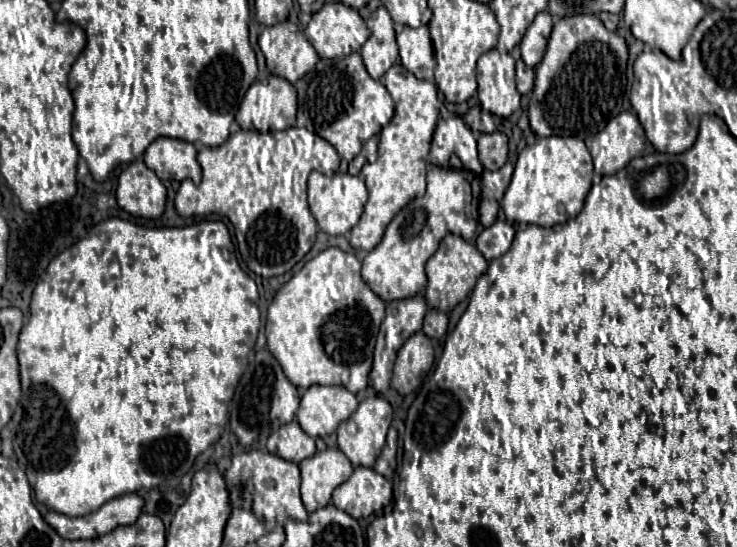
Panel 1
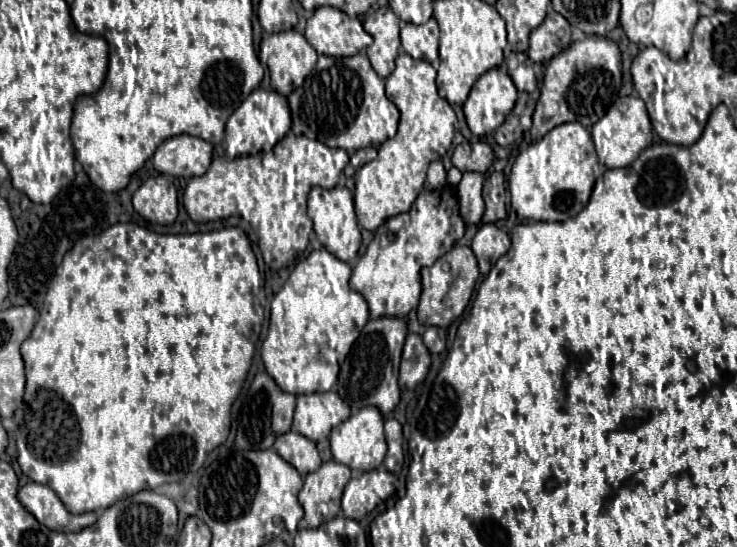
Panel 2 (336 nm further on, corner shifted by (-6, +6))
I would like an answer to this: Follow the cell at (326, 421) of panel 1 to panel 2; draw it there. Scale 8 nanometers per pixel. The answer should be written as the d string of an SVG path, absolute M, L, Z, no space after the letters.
M315 392L297 396L293 428L305 438L317 442L349 418L349 406L335 392Z

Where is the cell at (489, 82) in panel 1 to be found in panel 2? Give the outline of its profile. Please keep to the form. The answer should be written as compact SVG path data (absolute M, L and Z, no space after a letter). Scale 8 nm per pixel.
M493 68L483 74L469 92L463 104L465 120L475 136L485 136L497 130L517 100L515 84L505 68Z

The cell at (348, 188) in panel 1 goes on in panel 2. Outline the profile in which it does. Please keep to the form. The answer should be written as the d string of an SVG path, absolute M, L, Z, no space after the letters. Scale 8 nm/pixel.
M315 186L309 192L309 218L313 220L313 230L317 234L317 240L339 260L353 262L357 258L359 246L361 246L361 232L353 210L353 196L347 188L331 188L323 190Z

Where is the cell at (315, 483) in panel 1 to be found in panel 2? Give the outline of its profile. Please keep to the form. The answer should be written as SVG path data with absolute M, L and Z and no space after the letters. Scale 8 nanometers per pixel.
M335 460L321 464L319 470L305 476L299 502L305 510L303 520L309 528L319 528L323 522L341 514L341 496L349 480L351 470Z

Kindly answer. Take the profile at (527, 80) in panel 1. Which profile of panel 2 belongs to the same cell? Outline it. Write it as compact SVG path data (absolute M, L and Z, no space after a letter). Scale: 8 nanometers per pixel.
M517 52L515 56L517 56L519 64L515 70L509 72L513 84L517 86L519 92L535 92L537 90L537 78L533 72L533 62L527 58L525 52Z

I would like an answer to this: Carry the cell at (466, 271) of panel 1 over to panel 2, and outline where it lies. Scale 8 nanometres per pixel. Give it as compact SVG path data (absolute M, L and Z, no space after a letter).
M453 246L431 268L421 268L423 292L417 306L417 320L423 326L447 328L453 320L457 320L463 314L465 306L469 304L477 278L479 278L479 266L469 246Z

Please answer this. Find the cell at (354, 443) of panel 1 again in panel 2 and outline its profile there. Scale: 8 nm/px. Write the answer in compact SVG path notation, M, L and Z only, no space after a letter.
M365 406L347 422L335 426L335 430L331 430L331 454L333 460L357 472L369 472L379 468L387 454L387 442L383 436L383 416L379 414L379 410L375 410L375 406Z

